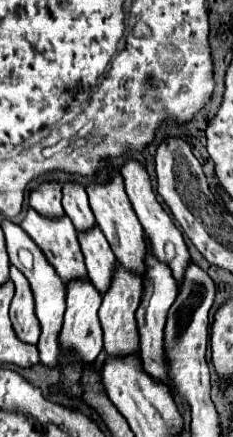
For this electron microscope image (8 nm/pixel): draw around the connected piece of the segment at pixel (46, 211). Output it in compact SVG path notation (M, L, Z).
M43 181L35 189L29 191L29 205L45 217L63 215L61 207L61 183L59 181Z

